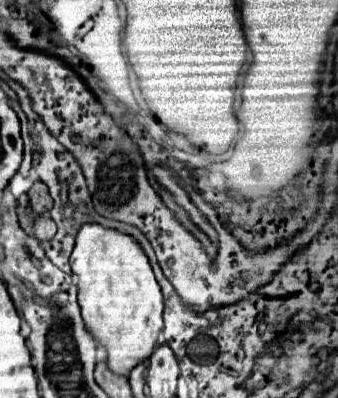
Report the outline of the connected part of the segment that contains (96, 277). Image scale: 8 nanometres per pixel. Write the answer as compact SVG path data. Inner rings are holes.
M92 221L84 223L76 235L70 267L78 275L78 303L86 327L106 347L108 367L128 375L134 365L152 355L162 329L164 299L144 249L132 235Z

